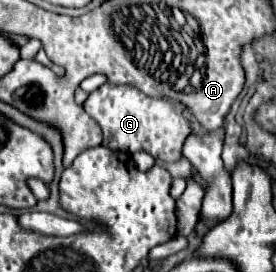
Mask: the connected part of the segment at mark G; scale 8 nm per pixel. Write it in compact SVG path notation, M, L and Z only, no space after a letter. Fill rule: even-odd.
M105 83L89 95L83 107L99 123L105 147L119 149L125 153L145 151L165 163L175 163L183 157L185 139L191 135L191 123L169 101L147 97L133 85Z

